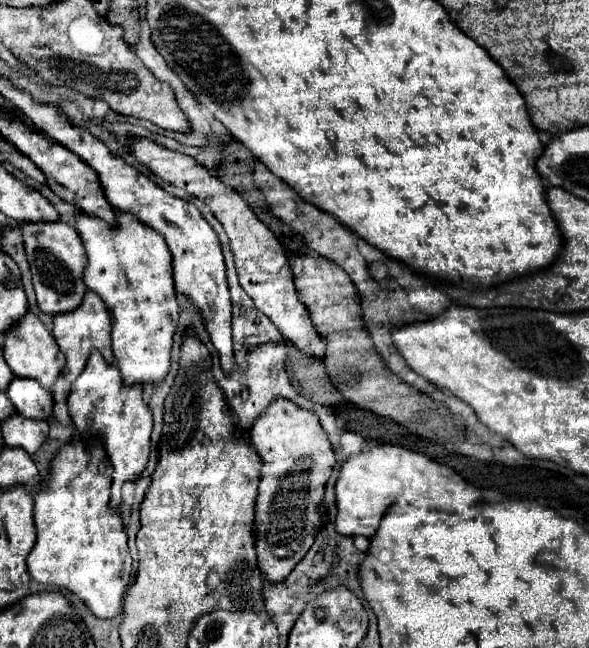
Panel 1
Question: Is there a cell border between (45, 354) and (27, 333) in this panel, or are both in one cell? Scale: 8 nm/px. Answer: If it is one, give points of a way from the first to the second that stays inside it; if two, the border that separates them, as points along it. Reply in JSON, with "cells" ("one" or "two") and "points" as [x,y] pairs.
{"cells":"one","points":[[45,353]]}

